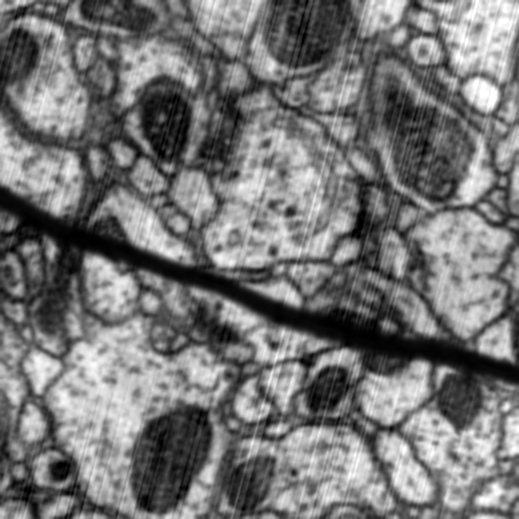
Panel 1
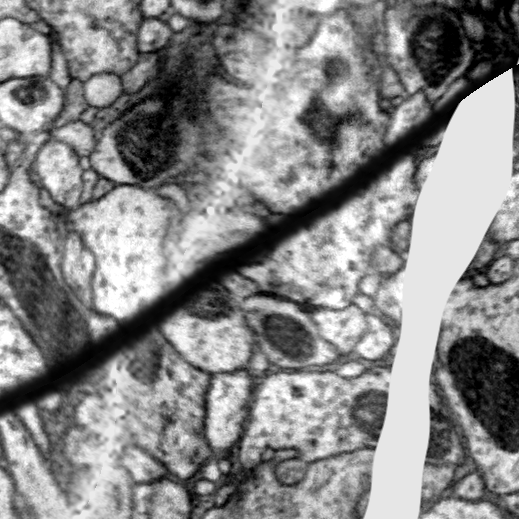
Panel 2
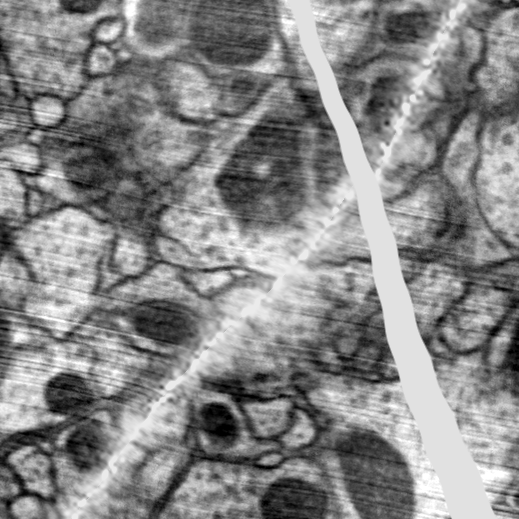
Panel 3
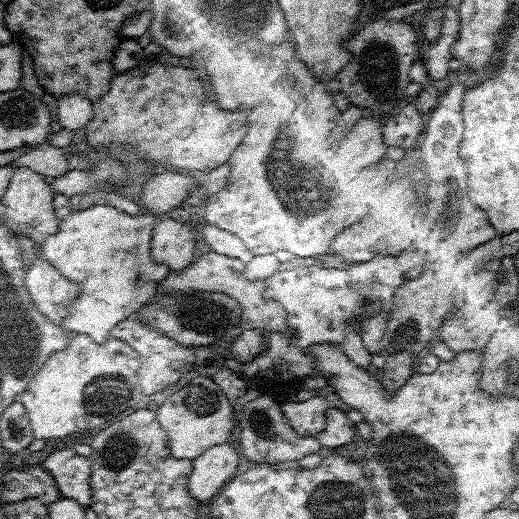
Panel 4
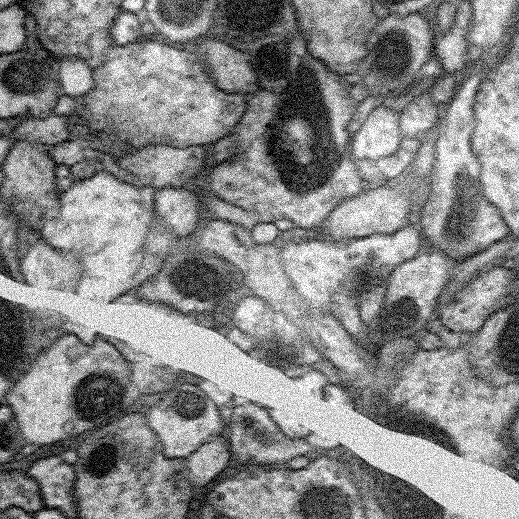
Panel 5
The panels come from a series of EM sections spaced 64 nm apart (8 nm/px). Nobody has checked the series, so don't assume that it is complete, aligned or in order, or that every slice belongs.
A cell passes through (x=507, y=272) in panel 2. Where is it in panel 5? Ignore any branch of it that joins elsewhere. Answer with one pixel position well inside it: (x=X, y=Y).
(x=432, y=342)

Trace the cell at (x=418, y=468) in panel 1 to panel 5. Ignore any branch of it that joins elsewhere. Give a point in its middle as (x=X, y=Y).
(x=210, y=459)

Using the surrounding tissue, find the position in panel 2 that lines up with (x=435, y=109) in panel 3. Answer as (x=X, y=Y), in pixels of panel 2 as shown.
(x=476, y=51)

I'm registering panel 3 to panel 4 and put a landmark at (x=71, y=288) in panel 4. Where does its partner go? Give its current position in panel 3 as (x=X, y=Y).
(x=35, y=286)

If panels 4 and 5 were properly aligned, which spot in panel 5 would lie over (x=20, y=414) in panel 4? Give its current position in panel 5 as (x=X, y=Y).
(x=7, y=420)

